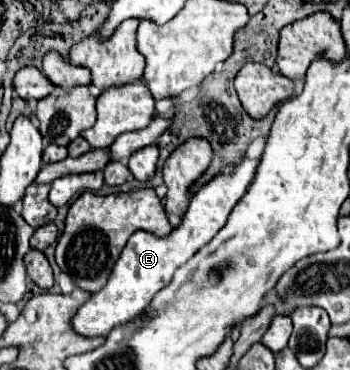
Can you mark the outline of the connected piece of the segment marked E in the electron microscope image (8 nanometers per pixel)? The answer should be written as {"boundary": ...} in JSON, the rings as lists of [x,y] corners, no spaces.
{"boundary":[[[243,158],[235,166],[235,172],[231,176],[219,174],[205,188],[197,190],[191,198],[189,210],[181,226],[175,228],[167,238],[151,238],[151,234],[141,230],[135,232],[123,248],[117,264],[113,266],[107,284],[99,292],[91,294],[91,298],[71,318],[73,330],[87,338],[107,336],[111,328],[119,326],[121,322],[131,322],[131,318],[137,318],[149,306],[153,296],[171,282],[175,270],[183,266],[197,250],[201,250],[213,238],[213,234],[221,230],[221,226],[227,222],[227,216],[231,214],[231,208],[241,200],[247,186],[251,184],[257,162],[259,160]]]}

